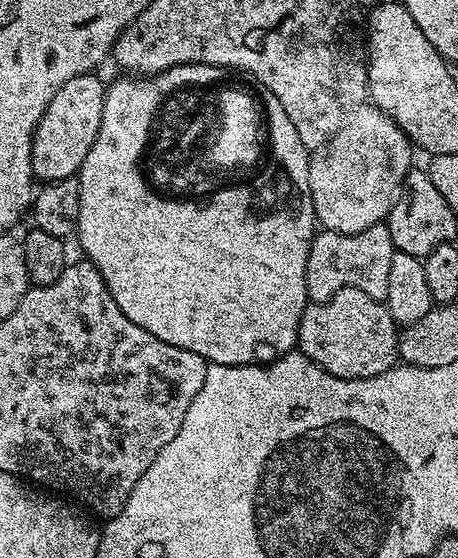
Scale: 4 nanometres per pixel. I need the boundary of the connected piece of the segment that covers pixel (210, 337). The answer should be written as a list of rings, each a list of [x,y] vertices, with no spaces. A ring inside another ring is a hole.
[[[181,64],[172,66],[167,72],[158,72],[155,76],[145,78],[126,78],[118,80],[106,89],[104,114],[100,118],[100,130],[96,134],[96,142],[92,142],[92,150],[88,150],[88,158],[84,158],[82,169],[78,172],[80,186],[80,218],[76,229],[76,241],[86,251],[86,256],[95,264],[97,275],[104,278],[112,298],[116,298],[116,306],[136,326],[148,330],[160,342],[168,342],[172,346],[180,346],[184,350],[192,350],[192,354],[200,354],[210,364],[237,366],[238,364],[261,364],[263,366],[276,360],[288,352],[295,351],[298,343],[298,327],[308,303],[306,298],[306,267],[308,266],[308,250],[316,235],[316,221],[312,194],[310,193],[310,160],[281,160],[277,166],[259,167],[249,172],[210,172],[216,176],[208,176],[206,180],[226,180],[224,184],[210,186],[200,192],[174,192],[172,186],[166,185],[166,199],[154,200],[146,188],[142,188],[142,180],[138,180],[138,168],[134,168],[134,160],[138,160],[138,148],[148,148],[150,131],[150,88],[178,88],[178,84],[198,84],[198,80],[210,80],[210,76],[218,76],[218,68],[211,64]],[[208,198],[214,198],[214,204],[208,204]],[[182,206],[206,206],[206,212],[186,212]]]

